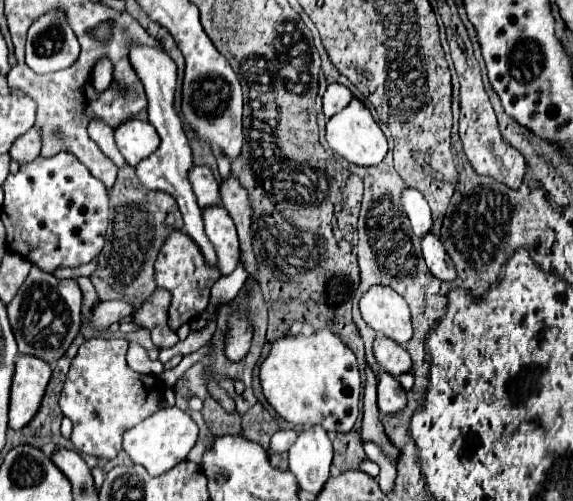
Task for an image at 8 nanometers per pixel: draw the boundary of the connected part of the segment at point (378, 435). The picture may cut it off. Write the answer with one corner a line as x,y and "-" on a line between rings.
365,364
365,396
363,396
363,404
365,404
365,410
363,410
363,440
365,442
373,442
375,446
379,446
387,456
393,458
393,462
397,464
397,458
399,458
399,452
395,450
397,446
393,446
393,442
387,438
385,430
383,430
383,424
379,420
379,408
377,408
377,376
375,372
371,370
369,364

